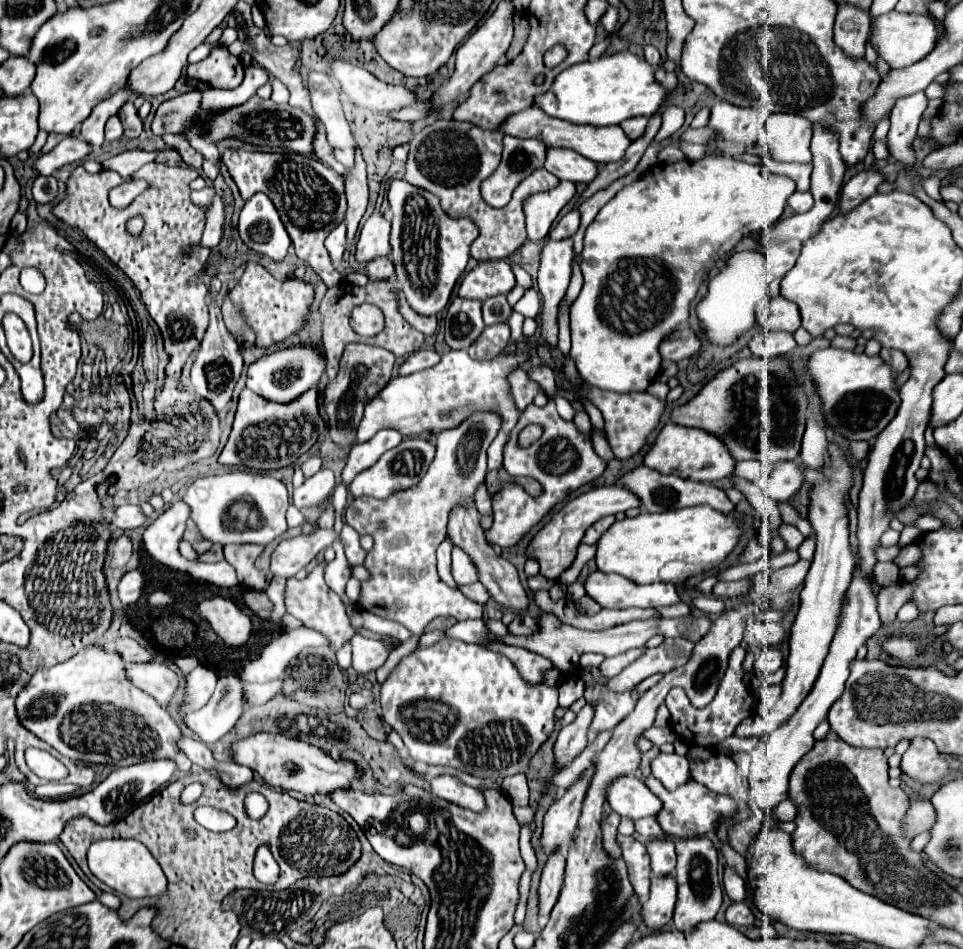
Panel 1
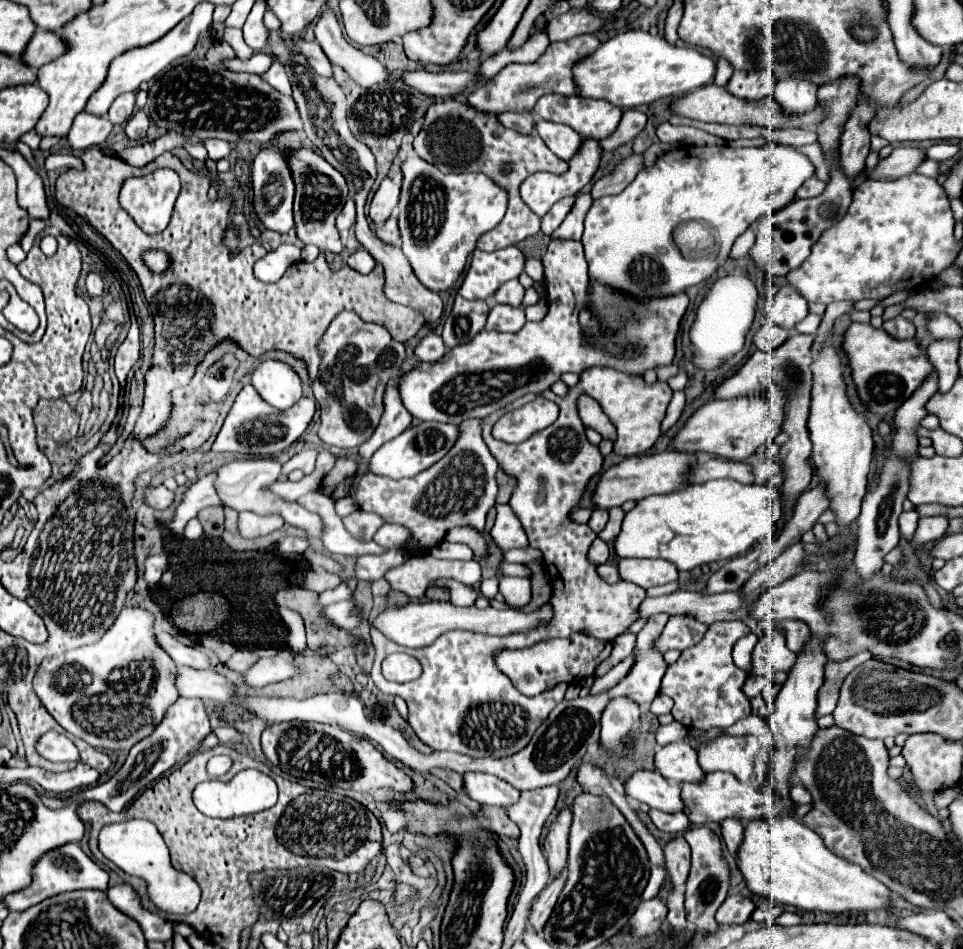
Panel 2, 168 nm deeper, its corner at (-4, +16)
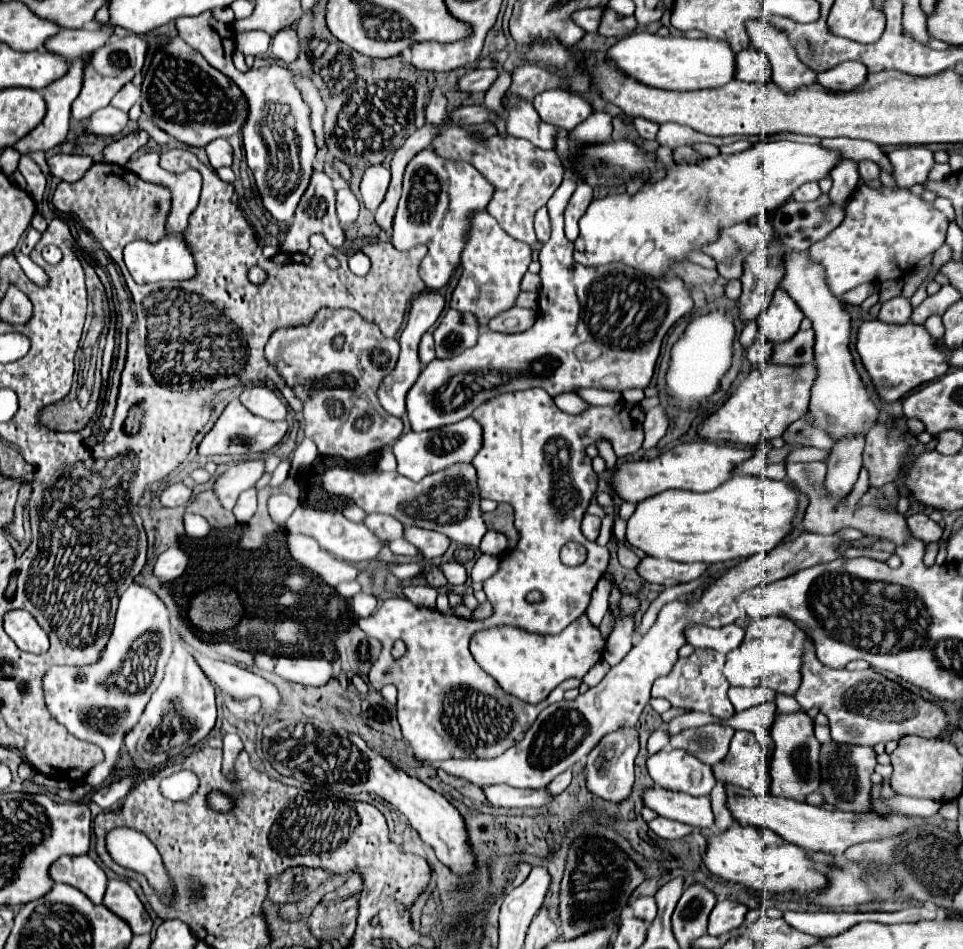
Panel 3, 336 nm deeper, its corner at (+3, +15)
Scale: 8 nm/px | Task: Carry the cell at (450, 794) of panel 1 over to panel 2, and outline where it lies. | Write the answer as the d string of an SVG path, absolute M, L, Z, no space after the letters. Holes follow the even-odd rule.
M465 772L463 774L463 788L467 796L479 804L489 804L489 806L505 806L509 808L517 798L519 790L513 788L511 784L491 776L491 774L481 774L481 772Z

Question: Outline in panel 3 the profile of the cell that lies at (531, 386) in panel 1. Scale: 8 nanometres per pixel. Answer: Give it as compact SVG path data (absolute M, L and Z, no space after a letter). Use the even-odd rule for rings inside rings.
M582 389L578 391L578 395L590 405L616 405L622 401L622 393L608 393L600 389Z

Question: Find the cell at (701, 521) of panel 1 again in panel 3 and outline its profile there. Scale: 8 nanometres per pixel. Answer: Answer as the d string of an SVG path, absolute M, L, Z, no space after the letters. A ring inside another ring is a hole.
M734 475L724 485L706 491L672 489L644 499L628 521L628 541L652 557L692 563L718 563L768 553L794 529L798 493L788 481Z

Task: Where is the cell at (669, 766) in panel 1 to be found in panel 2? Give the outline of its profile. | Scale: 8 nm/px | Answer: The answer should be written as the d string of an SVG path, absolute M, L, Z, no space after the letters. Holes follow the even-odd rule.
M677 740L657 750L655 768L663 774L663 778L671 782L701 782L703 770L697 764L697 752L685 742Z

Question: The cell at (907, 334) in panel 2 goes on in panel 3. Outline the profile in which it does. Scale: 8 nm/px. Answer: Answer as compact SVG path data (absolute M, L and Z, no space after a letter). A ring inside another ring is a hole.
M898 295L882 305L878 319L884 323L906 323L906 321L910 321L910 313L912 313L910 299Z

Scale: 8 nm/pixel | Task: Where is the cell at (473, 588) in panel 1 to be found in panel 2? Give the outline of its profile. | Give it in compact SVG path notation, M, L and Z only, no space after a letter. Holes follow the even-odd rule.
M411 556L383 576L393 590L401 590L411 598L423 598L427 584L435 578L453 578L467 586L481 582L481 566L477 560L437 560L433 556Z

